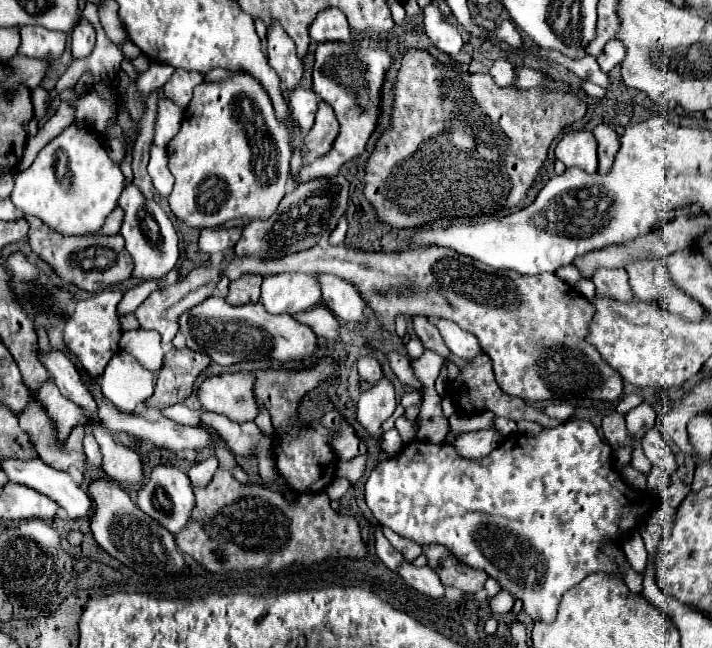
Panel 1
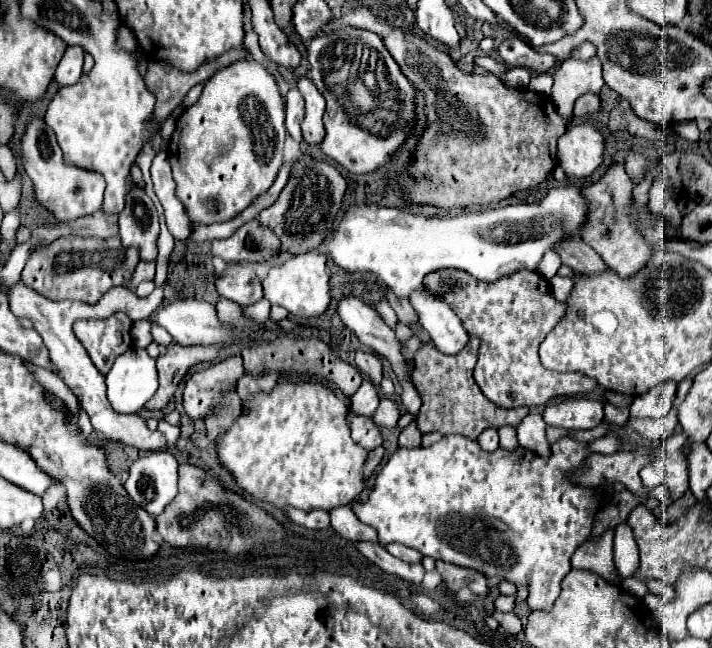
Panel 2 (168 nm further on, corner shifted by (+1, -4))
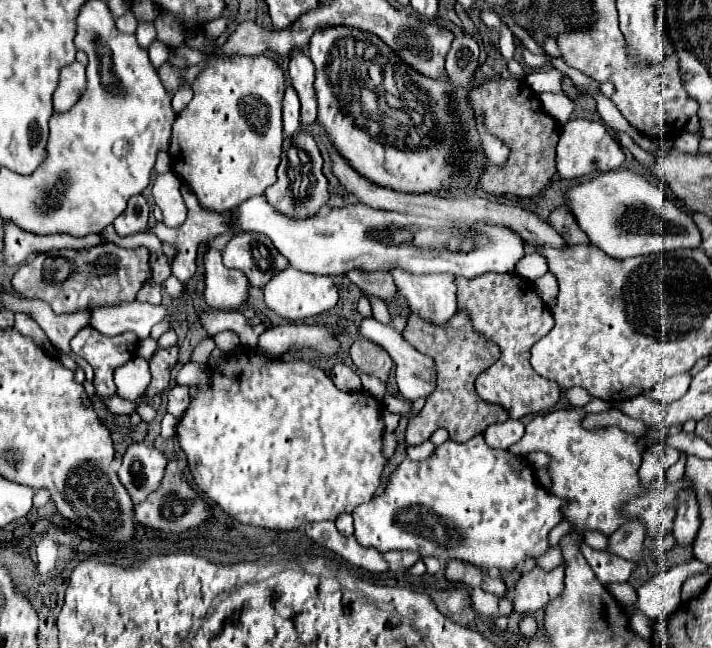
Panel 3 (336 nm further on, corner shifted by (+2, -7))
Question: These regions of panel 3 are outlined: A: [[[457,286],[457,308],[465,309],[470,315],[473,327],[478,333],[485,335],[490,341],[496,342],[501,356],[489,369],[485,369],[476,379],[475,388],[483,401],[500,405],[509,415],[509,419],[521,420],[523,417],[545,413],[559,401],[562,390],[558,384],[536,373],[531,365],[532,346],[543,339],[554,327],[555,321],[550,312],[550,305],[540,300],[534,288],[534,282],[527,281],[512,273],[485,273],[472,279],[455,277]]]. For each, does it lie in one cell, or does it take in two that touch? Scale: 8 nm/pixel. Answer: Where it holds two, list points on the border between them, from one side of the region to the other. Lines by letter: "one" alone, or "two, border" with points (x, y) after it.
A: one

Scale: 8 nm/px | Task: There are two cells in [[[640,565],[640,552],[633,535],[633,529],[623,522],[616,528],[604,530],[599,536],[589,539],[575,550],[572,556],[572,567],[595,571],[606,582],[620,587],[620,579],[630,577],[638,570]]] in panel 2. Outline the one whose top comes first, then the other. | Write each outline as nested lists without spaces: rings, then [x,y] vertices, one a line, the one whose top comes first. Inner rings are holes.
[[[623,522],[614,528],[614,561],[619,579],[630,577],[640,565],[640,552],[633,529]]]
[[[610,527],[599,536],[581,544],[573,553],[572,567],[595,571],[606,582],[620,587],[620,579],[614,561],[614,537],[614,528]]]

